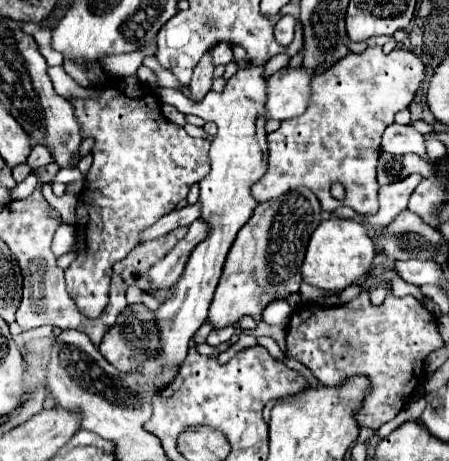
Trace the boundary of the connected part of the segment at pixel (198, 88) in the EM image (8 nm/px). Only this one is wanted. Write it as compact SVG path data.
M207 51L203 55L203 59L199 61L199 65L195 67L193 79L191 79L191 99L193 101L201 101L205 93L211 91L213 85L213 61L211 61L211 51Z

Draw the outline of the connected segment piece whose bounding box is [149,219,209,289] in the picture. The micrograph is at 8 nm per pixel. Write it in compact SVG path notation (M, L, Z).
M197 219L189 227L189 233L177 243L177 247L165 259L161 259L161 263L157 263L149 269L149 279L153 279L153 287L161 289L161 287L175 285L179 281L179 277L183 275L183 269L187 265L187 259L189 259L191 251L207 235L209 235L209 225L203 219Z

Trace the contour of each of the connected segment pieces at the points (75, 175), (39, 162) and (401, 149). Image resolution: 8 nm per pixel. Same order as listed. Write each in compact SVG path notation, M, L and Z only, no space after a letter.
M76 167L74 169L61 169L54 177L53 182L60 183L72 183L80 180L82 178L82 173Z
M36 145L32 148L31 153L27 159L27 165L31 169L35 169L41 166L49 164L53 159L49 150L42 145Z
M393 123L383 133L381 150L395 153L395 155L415 153L423 161L429 161L427 151L425 151L425 137L419 131L415 131L411 125L397 125L397 123Z

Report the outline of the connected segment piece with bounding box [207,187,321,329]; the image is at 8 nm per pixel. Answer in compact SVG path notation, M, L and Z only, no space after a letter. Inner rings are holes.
M299 187L281 195L279 199L257 205L251 219L241 227L233 247L227 255L223 275L219 279L215 299L209 309L207 321L221 329L237 323L243 315L261 319L261 311L275 299L283 299L299 291L301 263L311 233L321 223L321 205L315 193Z

